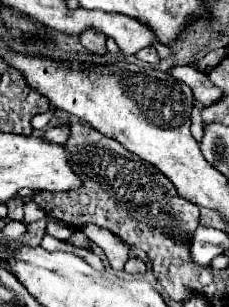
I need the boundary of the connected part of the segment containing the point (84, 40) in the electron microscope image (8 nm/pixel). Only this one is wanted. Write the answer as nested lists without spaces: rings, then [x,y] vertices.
[[[85,33],[85,35],[81,35],[81,45],[91,55],[103,55],[103,53],[107,53],[105,41],[107,39],[102,33]]]

